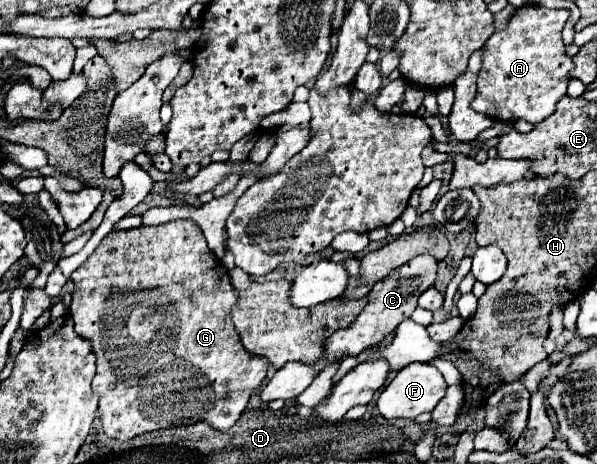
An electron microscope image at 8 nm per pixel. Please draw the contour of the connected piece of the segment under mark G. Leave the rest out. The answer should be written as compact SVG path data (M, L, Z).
M171 220L159 226L141 226L133 230L121 230L121 232L109 232L97 246L97 250L71 274L71 280L77 284L77 290L73 294L71 312L75 322L77 336L91 340L91 348L97 356L97 374L93 378L91 388L99 394L99 418L103 424L103 432L109 438L117 440L129 440L145 432L161 430L161 428L177 428L177 426L191 426L197 422L207 422L211 428L219 432L227 432L243 414L249 398L253 392L261 386L265 372L267 372L267 360L253 360L249 352L243 348L237 330L231 322L231 306L237 302L237 294L233 292L233 286L229 282L229 276L223 268L223 264L209 252L205 236L201 228L191 220Z

